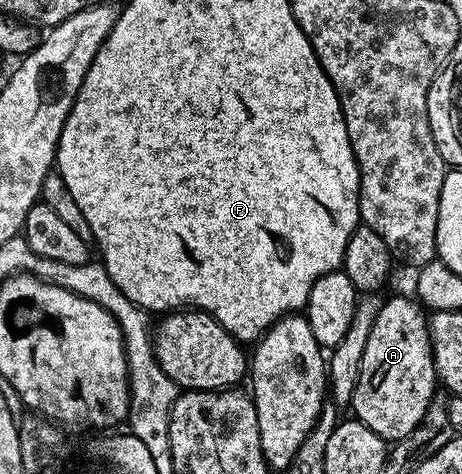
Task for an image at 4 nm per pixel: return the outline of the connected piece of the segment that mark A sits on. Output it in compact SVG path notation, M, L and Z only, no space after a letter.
M392 297L381 304L378 319L374 319L374 327L370 327L358 387L354 387L354 399L350 406L351 412L356 412L353 413L355 420L370 427L370 431L377 433L385 443L395 443L410 435L423 419L433 398L426 395L428 391L406 389L406 383L416 381L416 375L420 375L420 369L428 365L428 356L431 355L426 353L426 347L422 347L424 337L410 331L428 327L429 314L419 301L408 297Z

